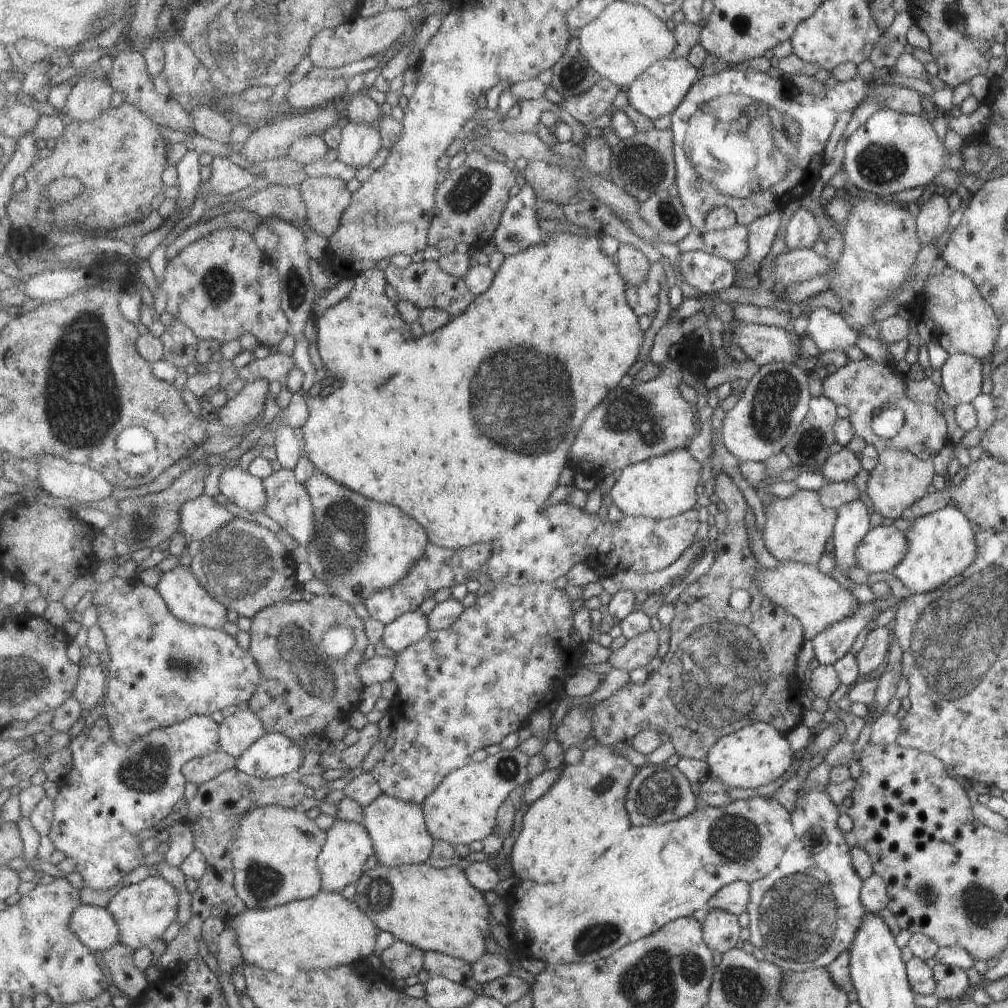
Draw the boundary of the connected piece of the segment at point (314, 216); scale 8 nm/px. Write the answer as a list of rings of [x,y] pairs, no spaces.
[[[309,176],[301,184],[301,189],[312,228],[326,238],[334,236],[341,227],[344,213],[353,203],[348,183],[336,177]]]

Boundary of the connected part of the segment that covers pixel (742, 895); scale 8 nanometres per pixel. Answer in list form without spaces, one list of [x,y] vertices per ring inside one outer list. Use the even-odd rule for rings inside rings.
[[[736,881],[727,884],[726,887],[720,888],[712,898],[707,900],[705,908],[709,911],[718,909],[733,915],[739,915],[747,910],[750,890],[751,883]]]

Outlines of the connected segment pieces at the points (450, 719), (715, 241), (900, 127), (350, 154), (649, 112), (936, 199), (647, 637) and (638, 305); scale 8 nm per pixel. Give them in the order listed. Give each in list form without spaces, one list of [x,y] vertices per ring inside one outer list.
[[[530,583],[526,587],[503,584],[482,595],[474,606],[467,608],[460,620],[452,628],[441,631],[432,631],[422,642],[412,645],[404,652],[397,655],[397,667],[393,679],[399,684],[399,698],[393,701],[390,714],[395,722],[393,736],[395,746],[388,751],[384,760],[374,769],[374,774],[379,780],[380,786],[386,795],[400,800],[423,805],[426,799],[444,782],[448,775],[455,770],[464,768],[473,762],[471,759],[478,750],[486,749],[492,744],[501,744],[507,736],[518,731],[528,724],[528,720],[534,712],[548,708],[550,700],[548,694],[555,698],[564,695],[564,686],[568,676],[577,673],[582,668],[584,649],[586,644],[573,641],[574,612],[572,601],[565,589],[556,588],[556,583]]]
[[[738,224],[729,229],[703,232],[702,250],[735,263],[746,256],[748,237],[748,227]]]
[[[886,108],[875,112],[847,136],[842,168],[846,170],[846,179],[857,189],[881,198],[928,184],[945,170],[944,161],[949,156],[944,141],[924,116]]]
[[[350,121],[342,129],[339,158],[356,170],[368,166],[378,152],[385,148],[377,126]]]
[[[675,56],[662,59],[652,65],[630,86],[626,92],[630,104],[653,121],[664,118],[664,116],[670,116],[670,114],[673,115],[687,99],[688,93],[697,81],[696,76],[698,76],[698,73],[699,70],[696,70],[688,59],[677,59]]]
[[[934,196],[930,202],[924,204],[917,216],[917,237],[921,248],[926,245],[936,245],[938,238],[947,229],[952,213],[948,209],[948,200],[942,196]]]
[[[650,631],[636,638],[629,639],[626,646],[613,651],[610,657],[612,667],[634,672],[638,668],[646,668],[658,656],[660,650],[660,634]]]
[[[659,262],[652,263],[646,282],[640,286],[628,285],[627,293],[629,304],[640,316],[643,314],[654,317],[657,308],[660,308],[660,292],[662,285],[667,281],[665,271]]]

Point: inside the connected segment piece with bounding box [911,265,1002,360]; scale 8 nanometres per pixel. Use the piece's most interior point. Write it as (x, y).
(964, 322)

